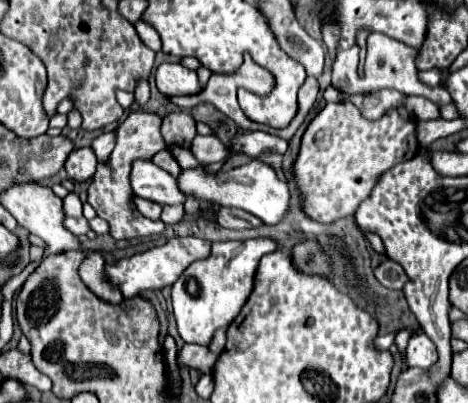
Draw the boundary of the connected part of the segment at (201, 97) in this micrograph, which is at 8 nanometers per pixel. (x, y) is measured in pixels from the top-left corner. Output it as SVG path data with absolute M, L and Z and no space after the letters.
M211 74L201 94L171 97L170 102L186 109L193 108L202 102L211 102L219 110L223 110L223 114L231 118L239 128L257 130L257 124L247 120L247 116L237 104L237 88L239 88L239 82L235 80L235 74Z

